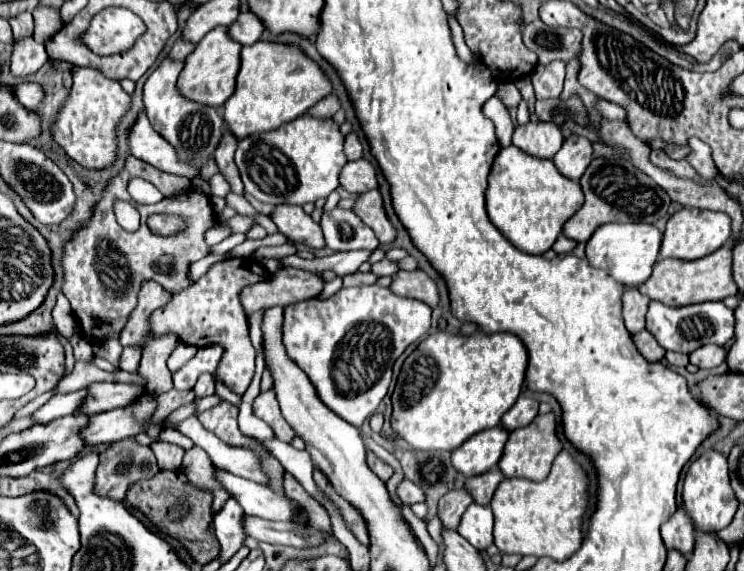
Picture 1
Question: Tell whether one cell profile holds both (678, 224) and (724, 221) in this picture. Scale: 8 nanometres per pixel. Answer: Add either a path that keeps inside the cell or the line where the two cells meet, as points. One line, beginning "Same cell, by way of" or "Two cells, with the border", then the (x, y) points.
Same cell, by way of (701, 224)

